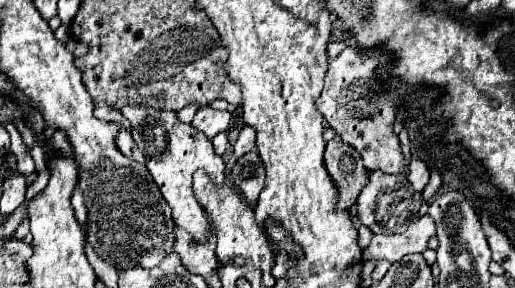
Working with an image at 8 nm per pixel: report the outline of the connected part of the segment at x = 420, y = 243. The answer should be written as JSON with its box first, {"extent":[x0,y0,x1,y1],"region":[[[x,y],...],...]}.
{"extent":[362,214,436,262],"region":[[[424,214],[424,216],[416,218],[414,224],[410,224],[406,228],[406,232],[402,232],[402,234],[390,234],[390,236],[376,234],[372,238],[370,246],[362,250],[362,260],[396,262],[404,254],[428,250],[428,240],[432,236],[436,236],[434,220],[428,214]]]}

